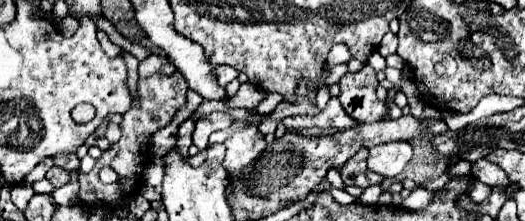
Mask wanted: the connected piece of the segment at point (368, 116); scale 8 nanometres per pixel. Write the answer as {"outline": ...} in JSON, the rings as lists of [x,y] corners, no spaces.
{"outline":[[[365,65],[357,73],[345,73],[339,81],[339,101],[345,113],[357,123],[375,123],[385,119],[387,107],[375,95],[377,73],[371,65]]]}

